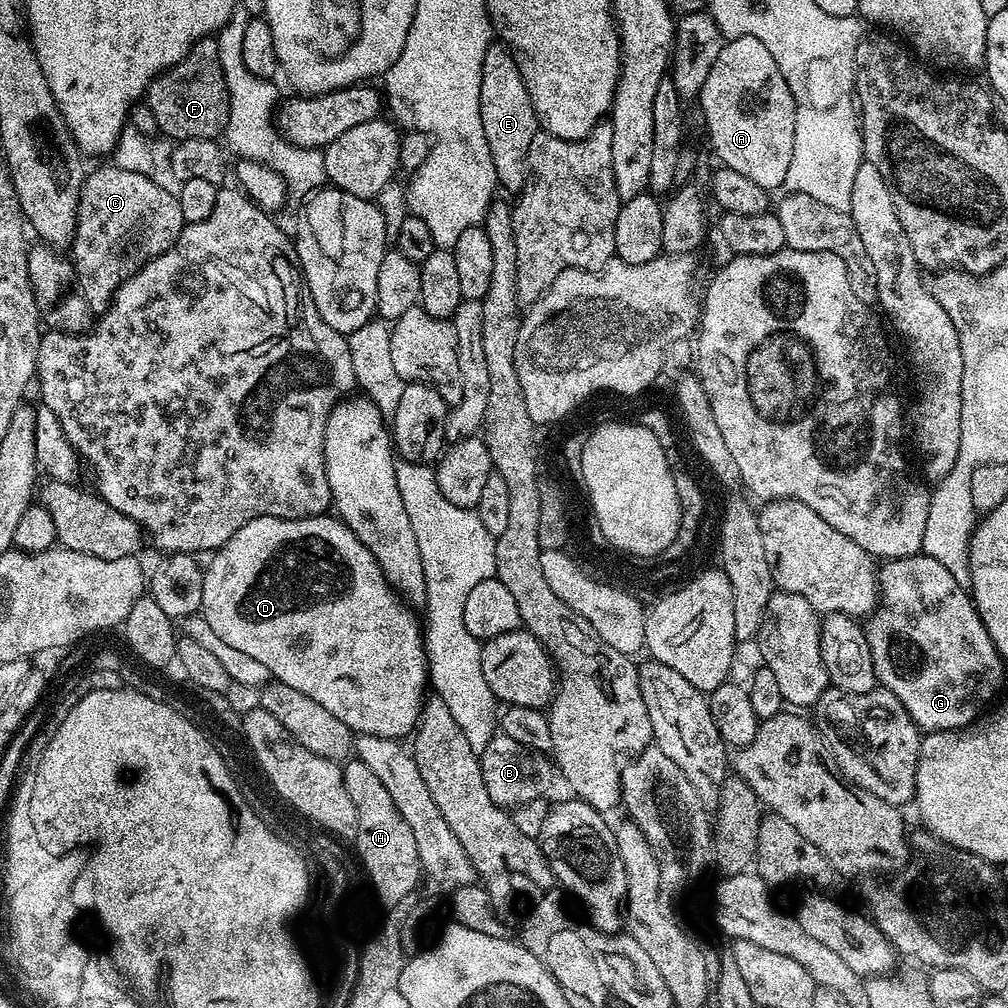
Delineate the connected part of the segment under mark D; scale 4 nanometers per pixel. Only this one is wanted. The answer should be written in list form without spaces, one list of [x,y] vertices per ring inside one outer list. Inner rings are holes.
[[[332,514],[307,516],[293,520],[259,516],[246,522],[246,526],[242,526],[238,530],[238,534],[234,534],[234,538],[230,538],[230,542],[217,548],[209,560],[212,561],[204,568],[200,612],[206,618],[206,622],[210,622],[210,630],[214,630],[214,634],[218,634],[218,638],[223,638],[230,646],[242,650],[242,654],[250,654],[250,658],[262,662],[262,666],[266,666],[268,675],[273,681],[286,686],[294,686],[294,690],[306,694],[306,698],[314,698],[314,702],[318,702],[318,706],[330,710],[330,714],[334,714],[334,718],[346,722],[346,726],[353,734],[400,740],[404,738],[404,735],[407,737],[420,723],[420,709],[424,707],[426,689],[430,684],[428,655],[424,652],[421,617],[409,605],[401,601],[392,585],[382,574],[374,554],[370,554],[370,550],[366,546],[362,546],[362,542],[344,525],[343,520]]]

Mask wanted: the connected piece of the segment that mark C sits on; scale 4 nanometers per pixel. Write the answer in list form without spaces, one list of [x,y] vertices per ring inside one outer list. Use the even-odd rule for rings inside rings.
[[[113,164],[102,166],[94,172],[89,171],[85,175],[81,188],[77,224],[70,243],[70,256],[76,271],[77,287],[91,311],[98,316],[104,313],[109,308],[120,283],[140,269],[148,260],[165,253],[174,246],[174,242],[185,230],[186,225],[182,218],[179,197],[163,190],[150,176],[129,172]],[[138,234],[140,236],[138,241],[130,240]]]

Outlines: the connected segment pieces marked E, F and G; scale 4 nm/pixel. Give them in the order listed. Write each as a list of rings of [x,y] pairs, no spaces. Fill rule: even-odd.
[[[494,42],[482,58],[482,130],[486,134],[486,146],[490,146],[490,158],[494,162],[496,183],[511,194],[519,194],[528,181],[528,155],[530,142],[538,131],[534,102],[526,94],[526,82],[518,74],[516,56],[503,43]]]
[[[203,36],[177,64],[158,73],[148,84],[146,105],[153,111],[159,131],[169,141],[223,137],[230,118],[230,102],[218,58],[218,42],[212,36]]]
[[[923,554],[887,561],[879,569],[878,583],[879,607],[867,617],[863,630],[879,687],[890,690],[890,694],[906,706],[906,714],[910,714],[921,733],[955,732],[967,728],[995,698],[1004,680],[1005,664],[978,614],[969,589],[960,584],[946,566]]]

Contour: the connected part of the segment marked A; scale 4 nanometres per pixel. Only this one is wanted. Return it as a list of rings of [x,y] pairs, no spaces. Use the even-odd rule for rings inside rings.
[[[740,36],[725,43],[702,85],[699,104],[719,163],[738,170],[758,186],[783,189],[790,158],[794,158],[796,103],[778,62],[774,62],[774,54],[758,38]]]

